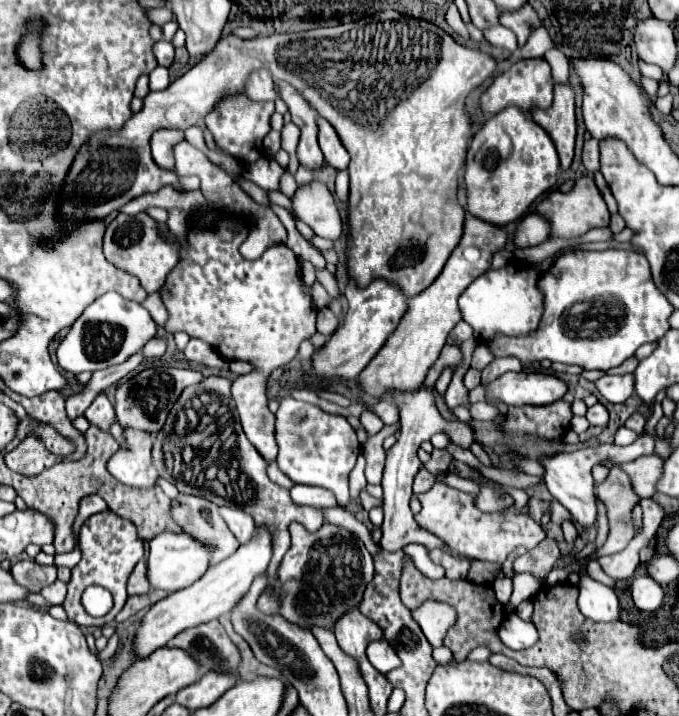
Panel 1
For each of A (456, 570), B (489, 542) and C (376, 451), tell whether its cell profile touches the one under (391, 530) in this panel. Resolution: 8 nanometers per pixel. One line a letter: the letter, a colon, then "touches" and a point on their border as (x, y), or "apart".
A: touches (441, 549)
B: touches (432, 533)
C: touches (384, 467)

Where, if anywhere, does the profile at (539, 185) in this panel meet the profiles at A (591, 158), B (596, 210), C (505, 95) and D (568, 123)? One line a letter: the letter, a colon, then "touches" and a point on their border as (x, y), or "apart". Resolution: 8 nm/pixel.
A: apart
B: touches (547, 192)
C: touches (507, 107)
D: touches (550, 137)

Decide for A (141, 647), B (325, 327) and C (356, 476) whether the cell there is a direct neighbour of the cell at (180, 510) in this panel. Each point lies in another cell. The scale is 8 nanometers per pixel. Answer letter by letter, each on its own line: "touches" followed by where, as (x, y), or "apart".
A: touches (227, 557)
B: apart
C: apart

